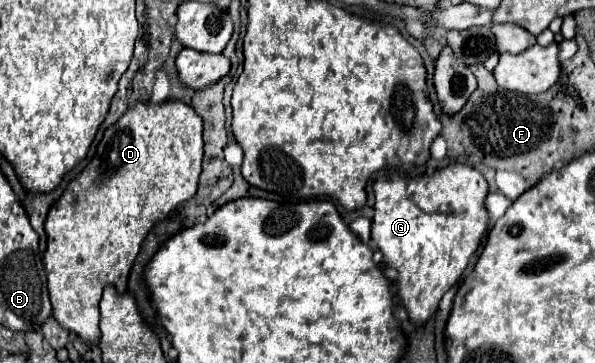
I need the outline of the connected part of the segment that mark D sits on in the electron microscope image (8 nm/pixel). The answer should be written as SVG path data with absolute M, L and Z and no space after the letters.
M139 100L117 120L117 124L105 130L93 160L75 180L69 182L61 200L49 210L45 220L47 250L43 264L47 270L53 316L63 328L73 330L89 342L99 340L99 300L103 288L113 284L117 292L125 292L127 276L149 230L165 220L179 204L195 196L203 146L201 116L189 104L179 100L165 100L159 104Z

